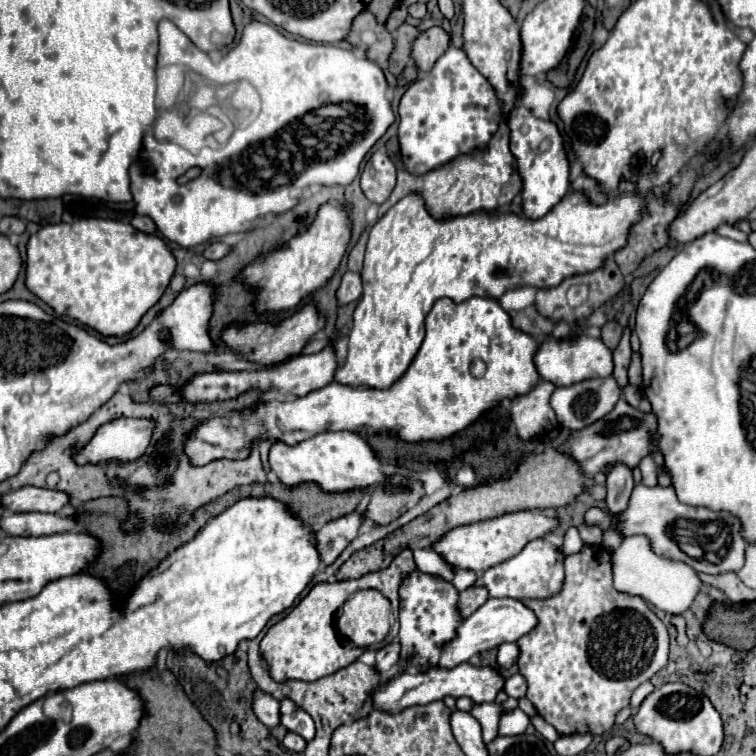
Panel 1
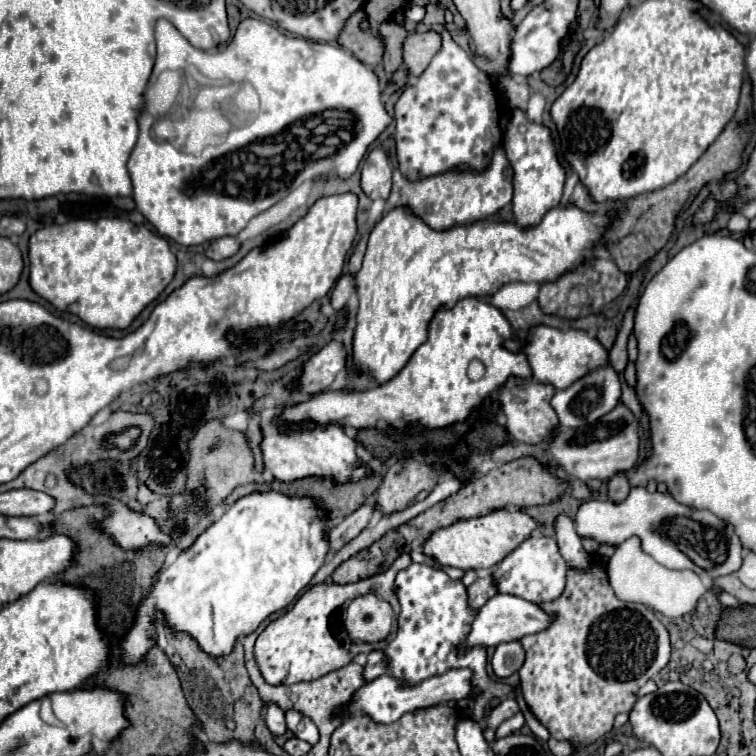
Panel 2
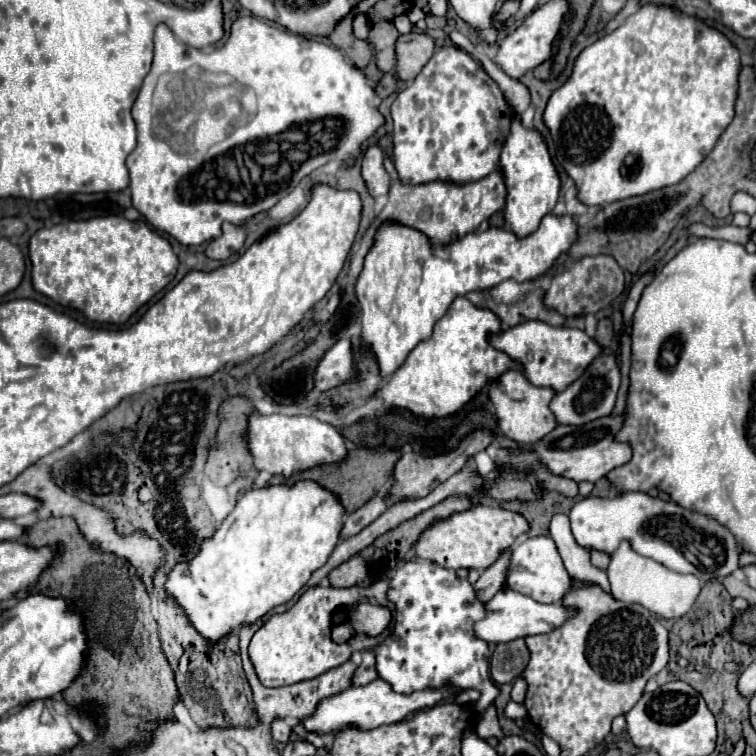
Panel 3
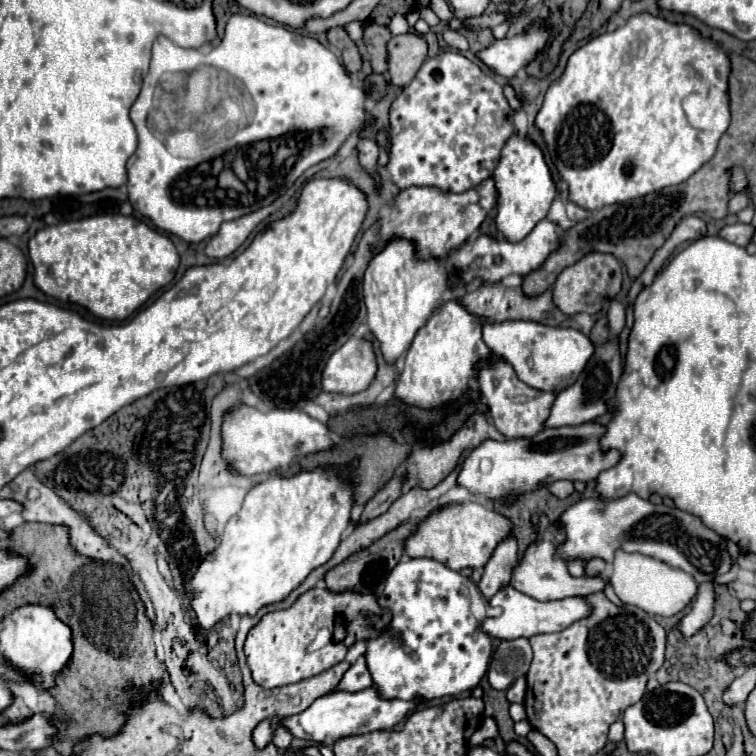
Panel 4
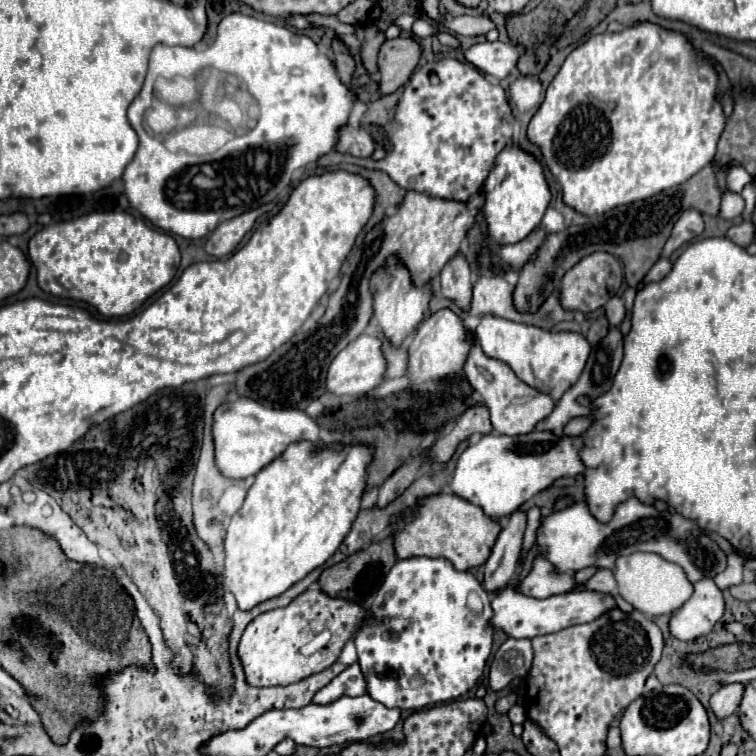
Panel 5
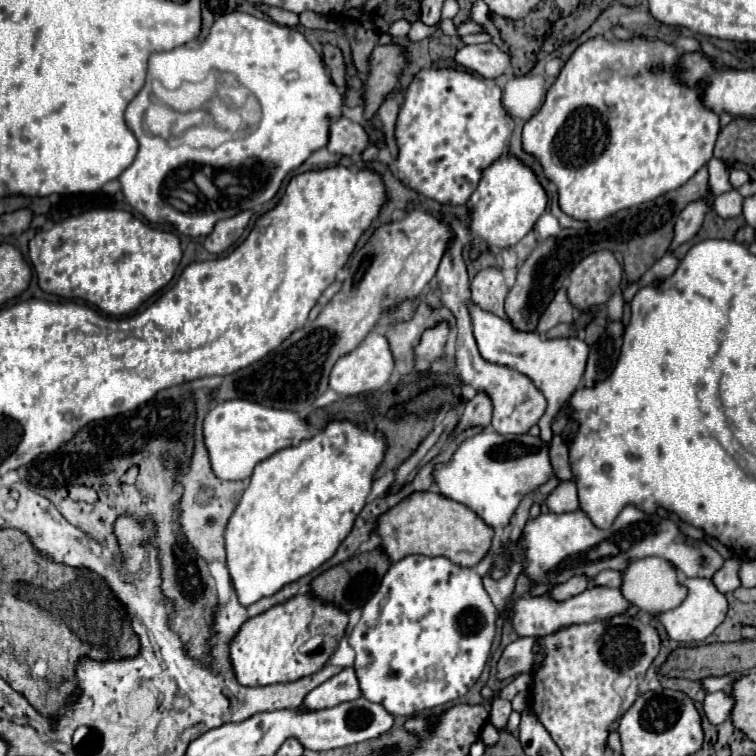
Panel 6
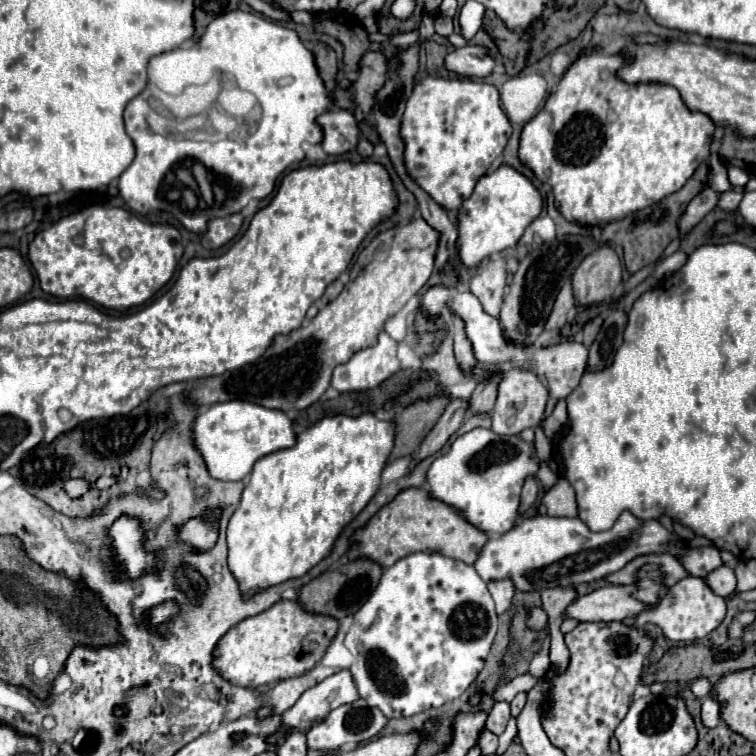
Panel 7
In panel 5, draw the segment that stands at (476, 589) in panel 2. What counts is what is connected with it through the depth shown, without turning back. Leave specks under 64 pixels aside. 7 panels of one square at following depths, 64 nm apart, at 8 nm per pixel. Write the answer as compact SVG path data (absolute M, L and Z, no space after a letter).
M514 512L510 516L508 526L502 528L492 554L488 562L484 564L484 590L486 592L496 592L502 590L516 572L520 550L522 550L522 536L526 528L526 514L524 512Z

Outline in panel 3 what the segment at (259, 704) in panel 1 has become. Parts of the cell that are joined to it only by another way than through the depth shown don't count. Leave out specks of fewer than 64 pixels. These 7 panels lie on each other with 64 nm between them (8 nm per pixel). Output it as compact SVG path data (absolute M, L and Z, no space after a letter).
M284 718L272 720L272 738L274 738L276 742L284 742L284 744L286 744L290 732L292 732L292 728L290 728L290 724L288 724Z

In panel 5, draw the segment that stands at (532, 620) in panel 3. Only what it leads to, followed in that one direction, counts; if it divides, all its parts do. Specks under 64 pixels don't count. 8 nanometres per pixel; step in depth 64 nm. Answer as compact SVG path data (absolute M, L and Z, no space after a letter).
M510 582L506 588L502 588L500 592L492 596L492 606L498 606L498 610L494 612L494 618L490 620L492 628L502 630L510 638L534 638L540 634L552 634L552 632L564 630L574 624L592 622L600 614L612 610L616 604L608 594L598 594L598 592L588 592L588 590L568 592L560 596L550 596L546 600L538 600L538 598L524 596L522 592L516 590L516 584Z

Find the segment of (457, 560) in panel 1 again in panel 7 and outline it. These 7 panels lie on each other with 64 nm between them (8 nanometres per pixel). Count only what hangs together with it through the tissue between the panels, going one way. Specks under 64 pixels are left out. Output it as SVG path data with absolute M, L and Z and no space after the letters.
M408 488L400 492L390 504L380 508L376 516L352 536L352 548L348 552L350 558L360 556L360 552L372 560L376 560L382 568L390 568L396 560L414 554L442 554L464 564L474 564L476 556L480 556L480 548L488 542L488 534L480 532L480 528L472 528L456 508L444 504L440 500L432 500L430 488Z

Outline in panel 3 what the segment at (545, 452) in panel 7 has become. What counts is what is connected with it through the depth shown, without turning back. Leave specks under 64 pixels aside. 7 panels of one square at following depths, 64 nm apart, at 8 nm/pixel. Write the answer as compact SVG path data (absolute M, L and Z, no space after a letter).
M524 322L514 328L508 328L502 334L492 336L490 344L506 352L512 360L520 362L524 366L524 376L534 386L550 386L556 392L564 390L568 384L580 378L588 364L592 364L592 360L596 360L596 356L602 354L598 342L590 338L584 330L554 328L544 322Z

